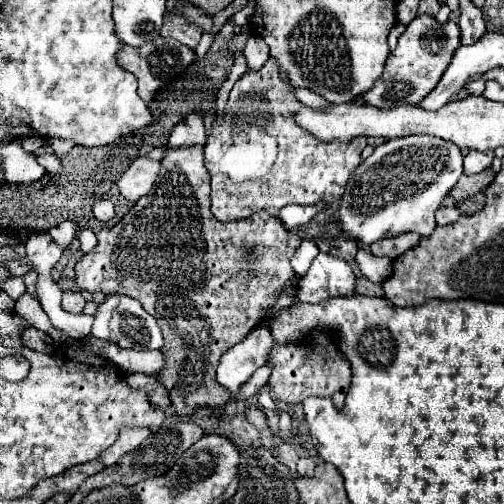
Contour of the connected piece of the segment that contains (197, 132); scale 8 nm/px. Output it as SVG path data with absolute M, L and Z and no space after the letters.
M190 114L180 124L174 126L168 148L176 150L176 148L184 148L184 146L204 146L204 144L206 144L206 132L204 132L204 124L202 124L202 116Z

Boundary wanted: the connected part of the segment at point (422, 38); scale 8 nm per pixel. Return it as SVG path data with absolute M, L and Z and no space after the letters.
M422 14L416 16L398 38L398 46L390 52L384 74L380 78L382 90L368 90L364 94L366 104L376 108L390 108L402 104L420 104L444 76L456 48L460 46L460 26L454 22L440 24L434 16Z

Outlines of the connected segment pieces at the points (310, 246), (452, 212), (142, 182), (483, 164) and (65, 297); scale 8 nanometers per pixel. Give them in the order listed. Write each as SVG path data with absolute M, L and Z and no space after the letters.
M312 240L301 242L298 250L292 256L292 260L290 260L294 272L297 275L304 276L318 253L319 249L316 242L312 242Z
M442 206L442 208L436 212L436 224L442 226L442 224L456 222L458 216L460 216L460 212L458 212L456 206Z
M146 156L134 160L118 180L120 194L130 202L138 202L144 194L150 192L150 186L154 184L158 170L160 170L158 160L150 160Z
M470 150L464 158L464 174L478 174L478 172L486 170L490 166L492 158L494 158L492 150L486 150L486 152Z
M66 290L62 294L62 308L66 312L72 312L72 314L82 314L84 309L84 298L80 292L74 292L74 290Z

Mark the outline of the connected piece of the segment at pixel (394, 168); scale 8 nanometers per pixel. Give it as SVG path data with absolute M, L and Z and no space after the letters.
M426 134L384 142L376 146L374 154L358 166L350 184L346 184L338 222L342 222L342 230L348 236L358 238L364 244L408 230L420 236L430 236L436 228L434 212L440 208L442 200L460 176L462 154L452 142Z

